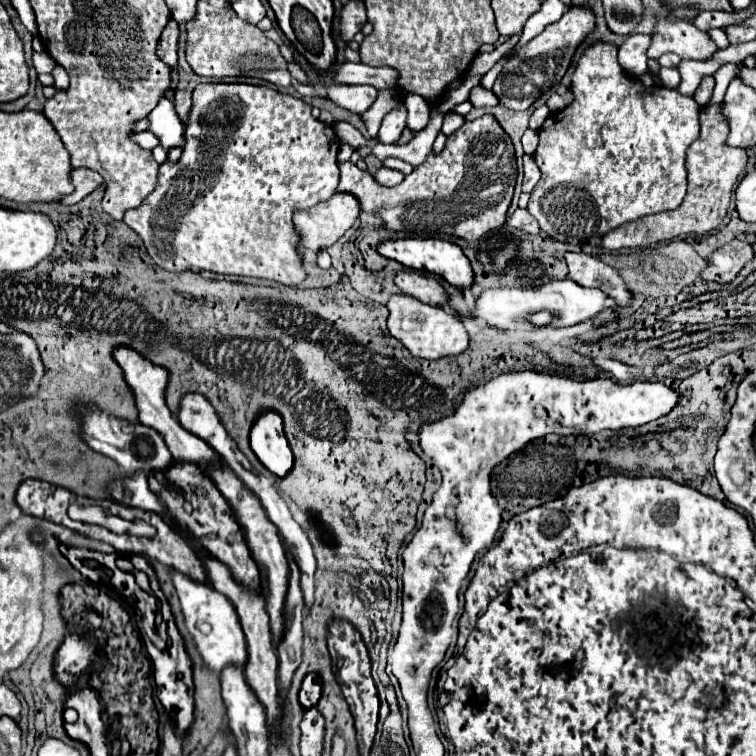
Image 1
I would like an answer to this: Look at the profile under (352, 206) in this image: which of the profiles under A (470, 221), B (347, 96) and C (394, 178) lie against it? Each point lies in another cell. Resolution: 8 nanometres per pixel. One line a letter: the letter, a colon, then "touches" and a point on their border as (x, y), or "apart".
A: touches (354, 197)
B: apart
C: apart

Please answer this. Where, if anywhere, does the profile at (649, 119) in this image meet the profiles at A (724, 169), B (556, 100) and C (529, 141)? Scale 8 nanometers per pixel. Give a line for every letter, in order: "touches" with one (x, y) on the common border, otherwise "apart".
A: touches (685, 189)
B: touches (562, 109)
C: touches (538, 142)

